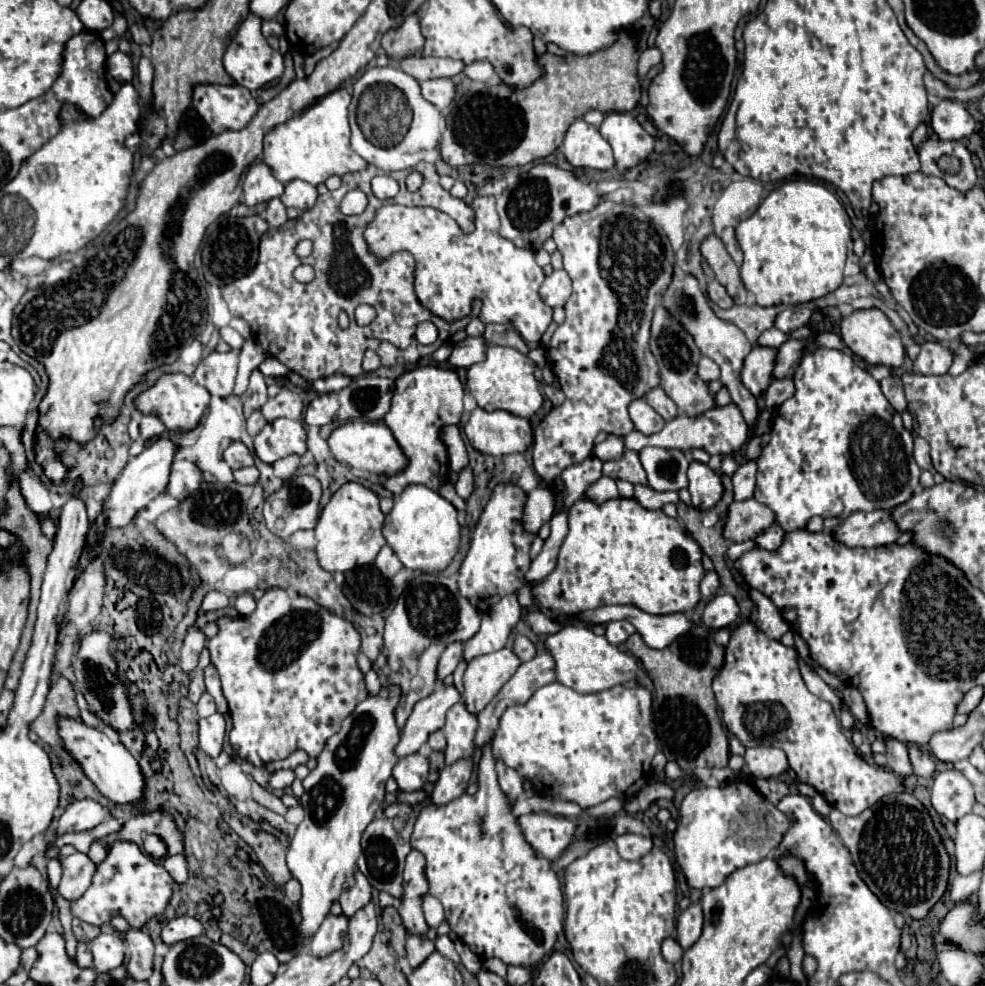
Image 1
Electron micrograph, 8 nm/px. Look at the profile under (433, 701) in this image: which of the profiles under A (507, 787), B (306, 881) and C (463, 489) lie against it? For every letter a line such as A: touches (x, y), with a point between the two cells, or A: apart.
A: apart
B: touches (395, 745)
C: apart

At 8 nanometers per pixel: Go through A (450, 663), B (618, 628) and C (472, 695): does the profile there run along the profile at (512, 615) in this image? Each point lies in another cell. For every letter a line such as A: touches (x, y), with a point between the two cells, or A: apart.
A: touches (462, 650)
B: apart
C: touches (489, 652)

